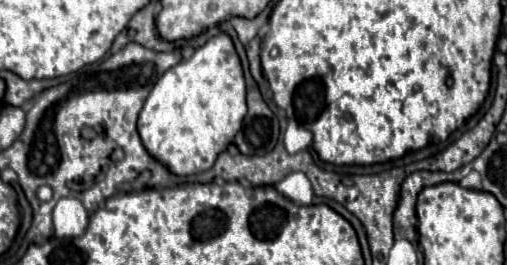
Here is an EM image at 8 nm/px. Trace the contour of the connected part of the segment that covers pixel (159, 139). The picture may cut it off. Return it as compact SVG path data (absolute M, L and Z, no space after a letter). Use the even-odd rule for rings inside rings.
M227 34L213 36L189 60L169 68L153 86L137 120L143 146L173 174L187 176L209 170L243 124L245 92L241 60L231 38Z

